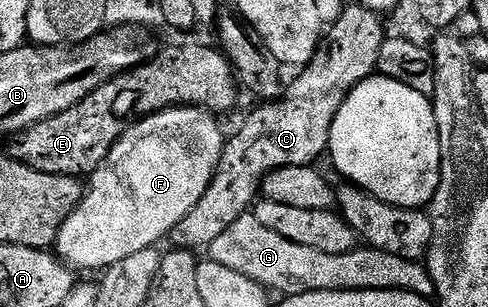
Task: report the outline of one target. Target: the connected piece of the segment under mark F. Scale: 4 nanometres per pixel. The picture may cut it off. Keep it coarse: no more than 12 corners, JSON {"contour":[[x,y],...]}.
{"contour":[[215,114],[134,122],[57,256],[105,271],[169,238],[222,161]]}

